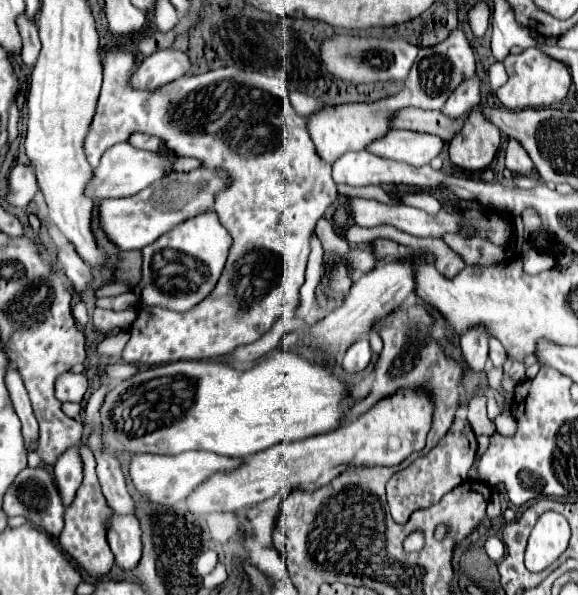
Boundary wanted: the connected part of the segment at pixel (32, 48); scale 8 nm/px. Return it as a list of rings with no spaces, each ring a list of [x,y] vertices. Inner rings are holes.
[[[20,16],[18,26],[20,26],[22,42],[24,42],[22,62],[24,62],[24,66],[34,68],[34,64],[36,64],[36,60],[38,60],[38,54],[40,54],[40,38],[38,38],[36,24],[34,24],[34,22],[28,22],[26,16]]]

